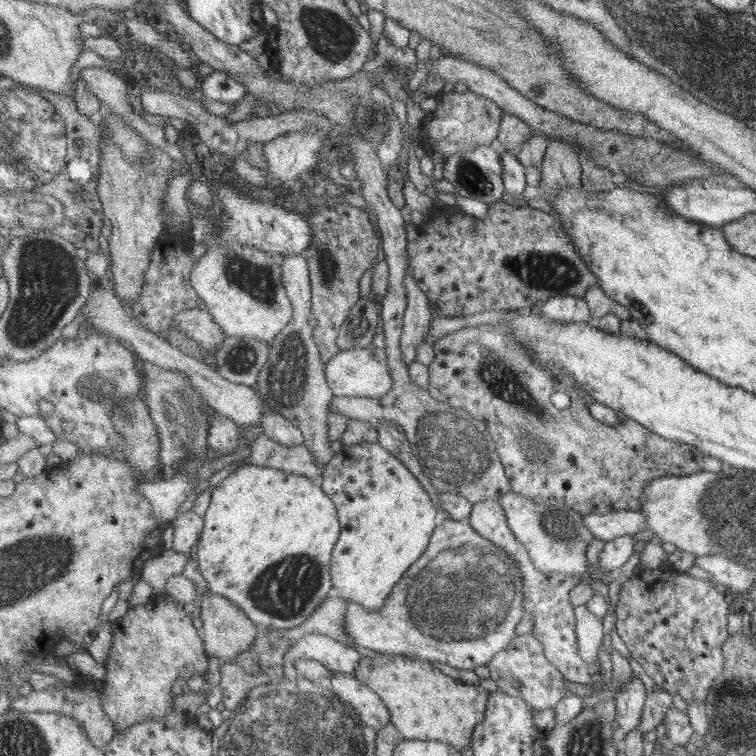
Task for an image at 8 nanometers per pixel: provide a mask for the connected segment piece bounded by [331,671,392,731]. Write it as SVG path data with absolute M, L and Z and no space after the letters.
M335 671L331 677L331 690L342 702L351 704L359 718L376 731L384 730L391 724L391 712L383 699L354 673Z

